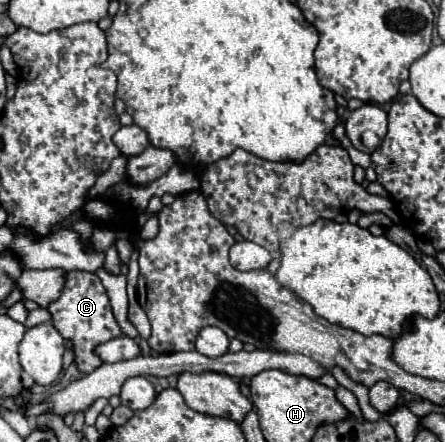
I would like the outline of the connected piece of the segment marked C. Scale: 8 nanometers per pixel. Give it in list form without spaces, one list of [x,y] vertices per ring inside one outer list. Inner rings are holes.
[[[66,272],[66,282],[62,288],[60,298],[48,304],[46,308],[52,314],[54,328],[64,336],[64,340],[72,342],[74,362],[82,374],[94,372],[98,366],[102,366],[102,358],[96,354],[96,346],[104,344],[112,338],[120,338],[120,326],[116,318],[112,316],[110,298],[100,282],[100,278],[92,272]]]

